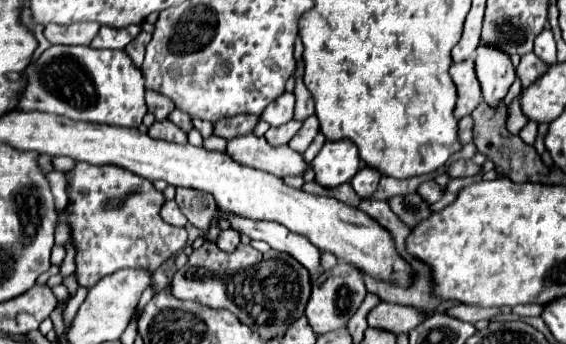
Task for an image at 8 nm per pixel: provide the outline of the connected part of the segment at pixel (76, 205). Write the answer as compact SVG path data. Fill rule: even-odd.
M75 163L71 171L65 173L67 179L67 195L69 203L63 211L59 211L57 223L65 223L71 231L71 243L77 251L75 255L75 277L79 287L93 287L101 277L115 273L127 267L145 267L157 269L163 261L181 251L187 243L187 231L165 223L159 217L159 209L165 203L163 193L159 193L151 181L115 165L91 165L91 163Z

